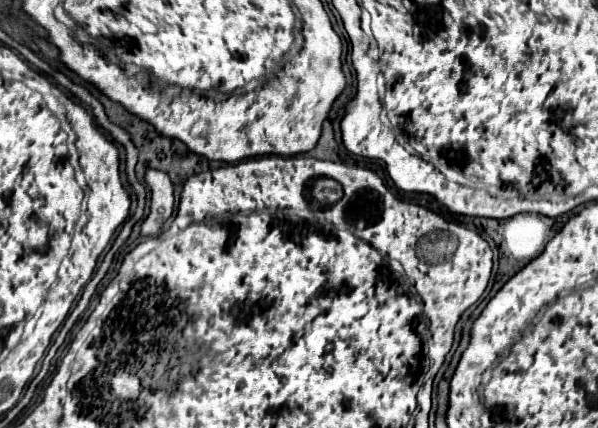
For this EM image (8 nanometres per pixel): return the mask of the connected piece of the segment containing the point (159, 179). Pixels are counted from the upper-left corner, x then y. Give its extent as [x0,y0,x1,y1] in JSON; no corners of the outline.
[142,170,174,236]

